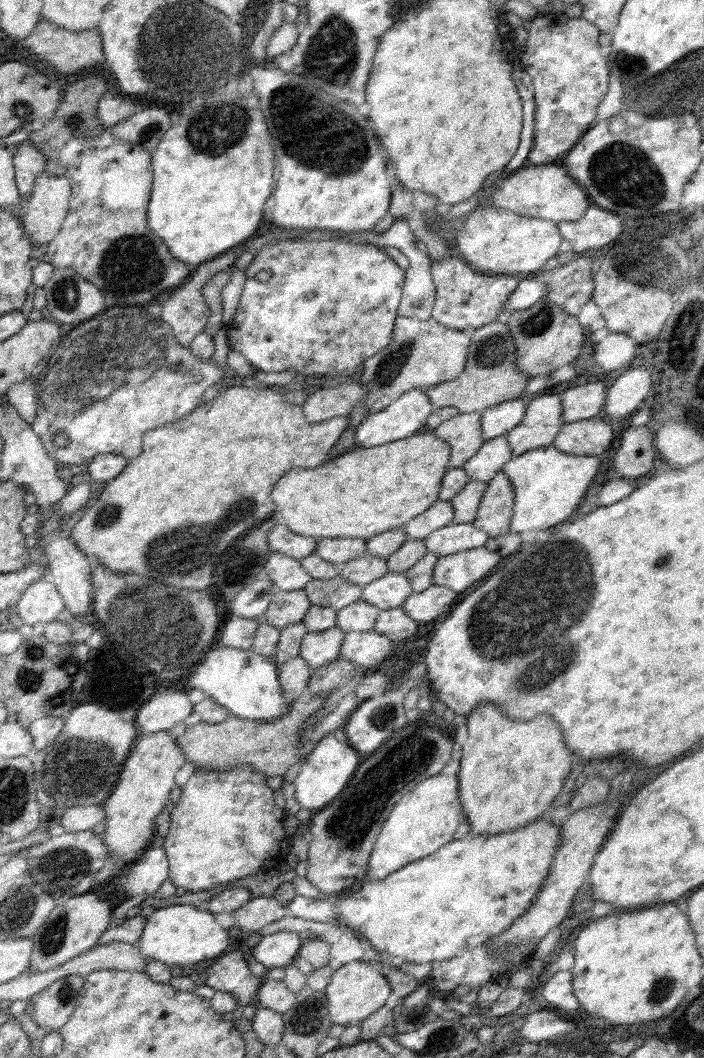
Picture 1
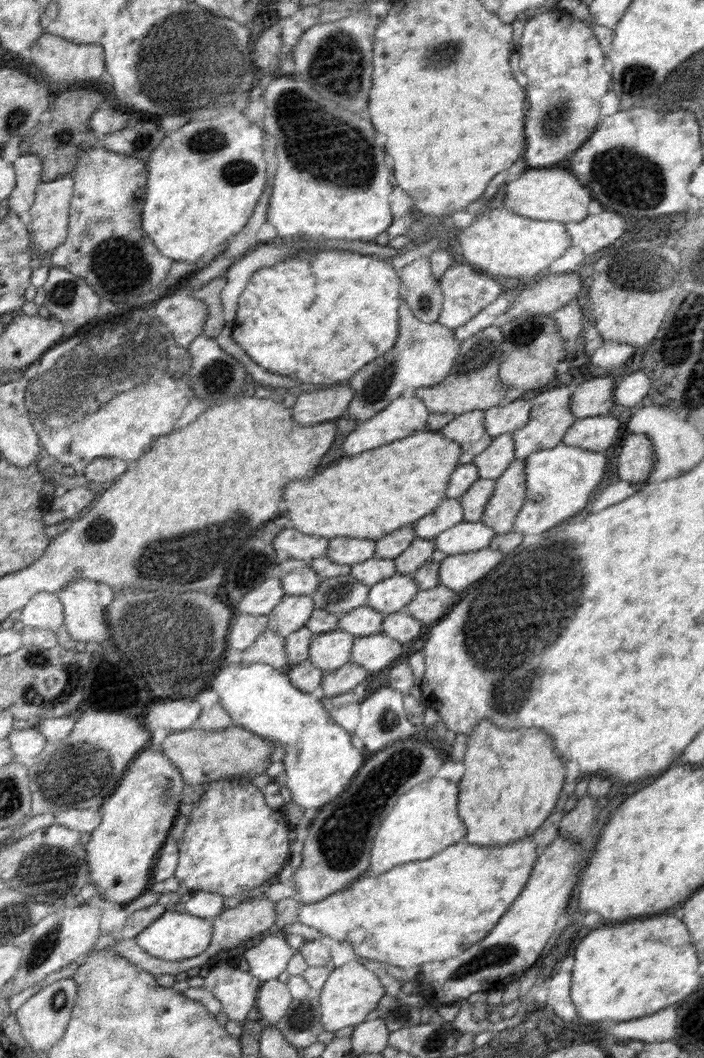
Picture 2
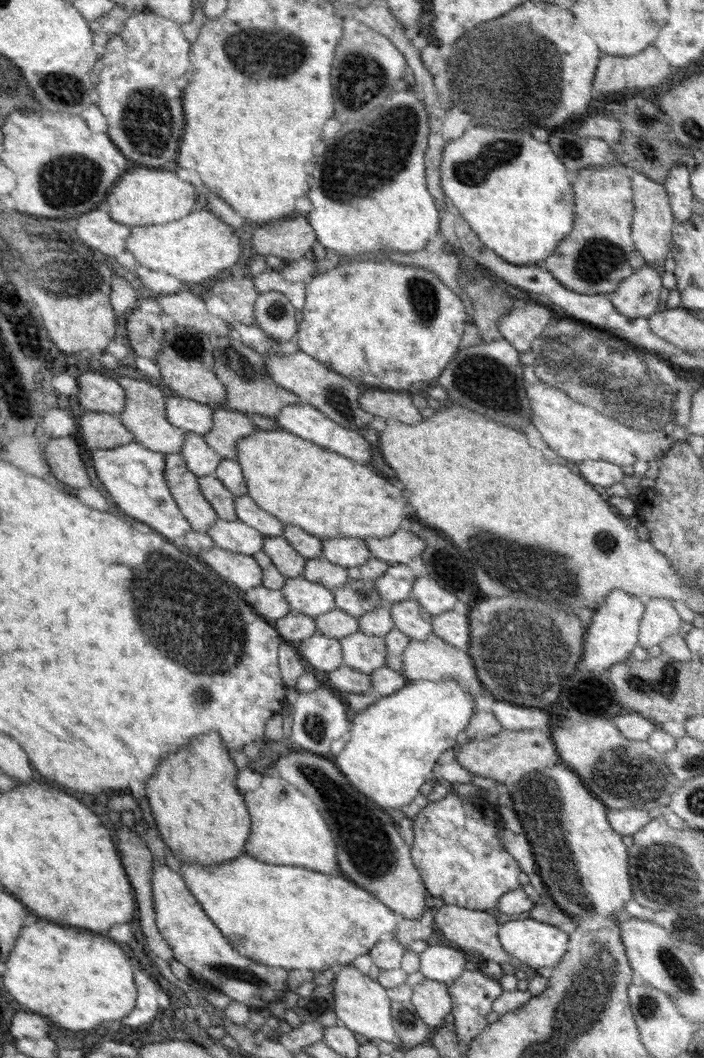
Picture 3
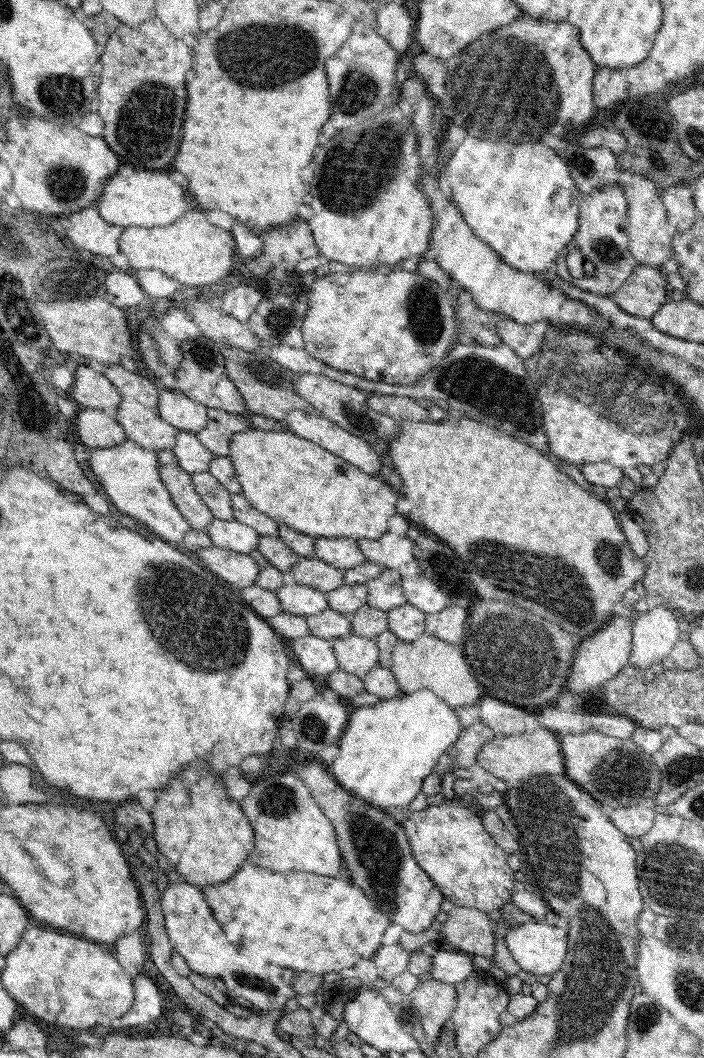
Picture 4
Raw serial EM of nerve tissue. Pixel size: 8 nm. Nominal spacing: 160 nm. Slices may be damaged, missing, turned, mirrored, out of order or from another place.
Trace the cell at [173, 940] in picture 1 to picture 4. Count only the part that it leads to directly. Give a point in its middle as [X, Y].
[537, 948]

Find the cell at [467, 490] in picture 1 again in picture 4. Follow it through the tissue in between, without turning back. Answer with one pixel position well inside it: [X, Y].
[218, 501]

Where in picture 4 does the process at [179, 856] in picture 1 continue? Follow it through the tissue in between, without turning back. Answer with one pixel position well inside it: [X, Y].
[447, 842]

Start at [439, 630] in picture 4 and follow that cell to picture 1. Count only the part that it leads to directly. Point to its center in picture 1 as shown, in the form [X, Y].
[238, 632]

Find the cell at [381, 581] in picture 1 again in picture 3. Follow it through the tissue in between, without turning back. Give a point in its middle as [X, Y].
[303, 596]

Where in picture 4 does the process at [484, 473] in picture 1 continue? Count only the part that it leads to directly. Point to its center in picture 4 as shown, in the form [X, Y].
[192, 457]

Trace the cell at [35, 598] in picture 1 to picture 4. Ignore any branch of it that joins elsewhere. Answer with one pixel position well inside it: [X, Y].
[654, 632]

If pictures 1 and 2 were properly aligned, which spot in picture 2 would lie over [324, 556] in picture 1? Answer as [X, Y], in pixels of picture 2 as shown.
[324, 556]

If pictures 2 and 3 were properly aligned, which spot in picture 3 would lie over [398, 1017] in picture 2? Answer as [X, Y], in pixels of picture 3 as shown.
[305, 1017]

